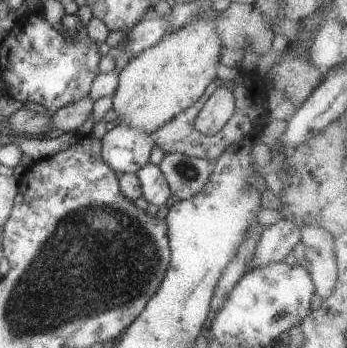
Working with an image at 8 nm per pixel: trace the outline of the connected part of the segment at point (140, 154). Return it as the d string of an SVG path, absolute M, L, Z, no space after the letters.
M120 124L103 134L101 155L112 170L136 174L149 162L154 145L153 136Z

